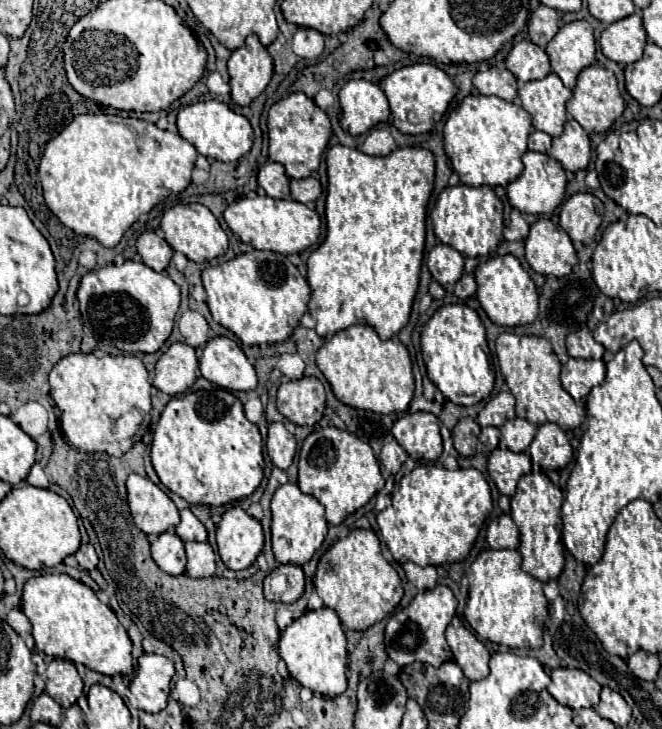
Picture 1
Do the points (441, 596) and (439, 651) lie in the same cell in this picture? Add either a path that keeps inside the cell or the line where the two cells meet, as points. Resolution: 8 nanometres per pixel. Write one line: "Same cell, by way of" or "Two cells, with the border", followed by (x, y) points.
Same cell, by way of (436, 622)

